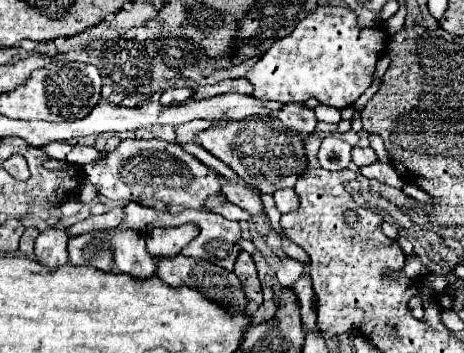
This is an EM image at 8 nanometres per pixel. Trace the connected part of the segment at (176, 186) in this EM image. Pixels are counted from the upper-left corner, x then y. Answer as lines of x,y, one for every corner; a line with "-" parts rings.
124,139
106,159
84,165
86,177
94,183
100,195
108,199
136,201
140,205
180,213
186,209
206,211
206,199
220,197
220,175
186,153
180,145
164,139

